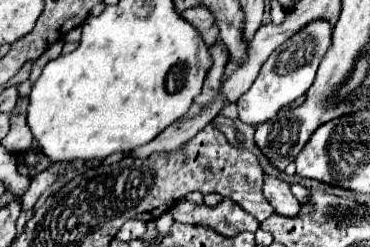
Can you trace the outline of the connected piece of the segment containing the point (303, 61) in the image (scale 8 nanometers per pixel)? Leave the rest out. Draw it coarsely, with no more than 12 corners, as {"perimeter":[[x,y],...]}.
{"perimeter":[[312,21],[282,43],[236,101],[260,125],[304,95],[332,37]]}

